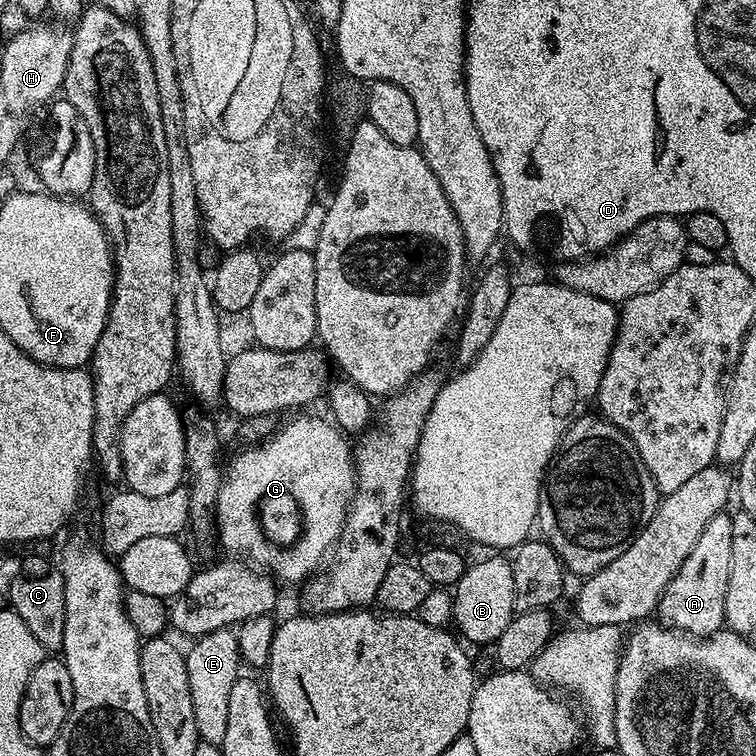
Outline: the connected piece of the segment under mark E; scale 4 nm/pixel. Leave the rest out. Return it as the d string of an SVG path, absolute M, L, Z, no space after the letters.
M219 628L205 636L195 637L192 649L187 649L184 661L186 662L186 674L190 678L190 698L194 702L194 722L198 725L198 734L201 740L211 744L223 745L226 738L226 726L229 720L230 689L236 680L241 679L242 661L236 634L232 628Z

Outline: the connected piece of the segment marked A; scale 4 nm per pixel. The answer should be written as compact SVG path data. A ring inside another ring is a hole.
M727 511L710 518L710 526L702 530L702 538L694 542L690 558L682 562L678 574L666 586L658 605L659 623L688 633L689 636L707 637L725 627L724 603L726 586L730 586L730 537L732 518Z

